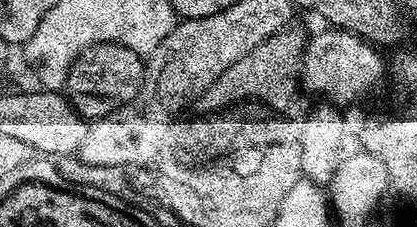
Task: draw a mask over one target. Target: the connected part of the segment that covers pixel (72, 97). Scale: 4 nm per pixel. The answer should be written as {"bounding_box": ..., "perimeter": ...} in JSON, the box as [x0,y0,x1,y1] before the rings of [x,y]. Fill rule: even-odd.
{"bounding_box":[66,42,145,120],"perimeter":[[[116,42],[91,46],[76,57],[76,62],[70,68],[66,97],[85,120],[109,117],[114,111],[136,99],[140,85],[144,83],[145,65],[145,59],[141,55]]]}

